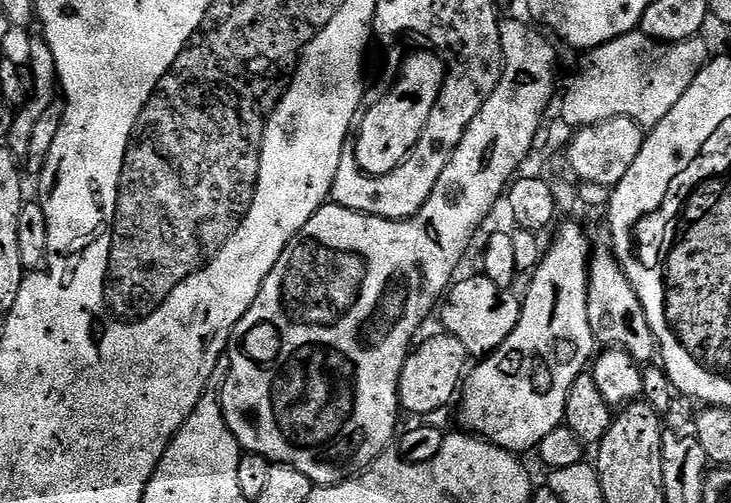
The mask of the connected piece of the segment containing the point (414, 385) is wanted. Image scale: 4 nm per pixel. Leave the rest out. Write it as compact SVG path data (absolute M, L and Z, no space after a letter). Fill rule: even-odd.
M445 334L438 338L430 338L430 342L419 345L402 366L401 409L405 413L413 412L414 415L420 416L416 418L428 418L431 412L446 407L455 396L457 399L466 376L466 369L469 367L468 363L470 364L470 357L466 346L462 346L462 342L458 342L458 338L453 336Z

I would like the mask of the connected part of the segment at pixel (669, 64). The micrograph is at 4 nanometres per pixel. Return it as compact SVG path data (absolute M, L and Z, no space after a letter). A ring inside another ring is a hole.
M637 30L628 32L625 36L614 38L597 48L589 48L579 57L578 67L568 88L568 93L560 100L562 110L560 118L570 124L572 129L593 128L595 124L601 124L603 120L614 118L630 118L635 124L645 130L655 128L666 114L678 106L678 98L690 90L694 78L698 78L700 71L708 65L710 53L708 44L704 38L683 40L677 44L662 44L658 40L652 40L643 32Z

